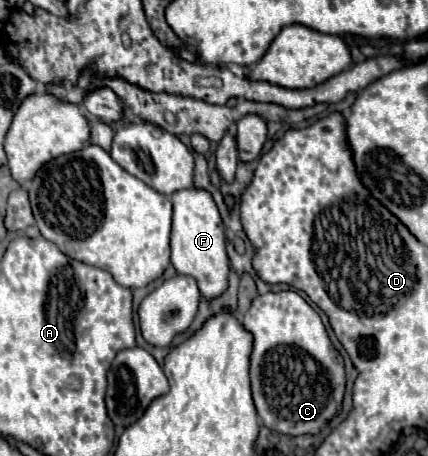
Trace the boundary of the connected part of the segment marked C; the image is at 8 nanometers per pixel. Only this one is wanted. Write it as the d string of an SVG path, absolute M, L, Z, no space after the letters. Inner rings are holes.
M294 290L266 292L252 300L242 322L254 334L250 382L262 424L286 436L320 434L342 410L346 370L318 312Z

